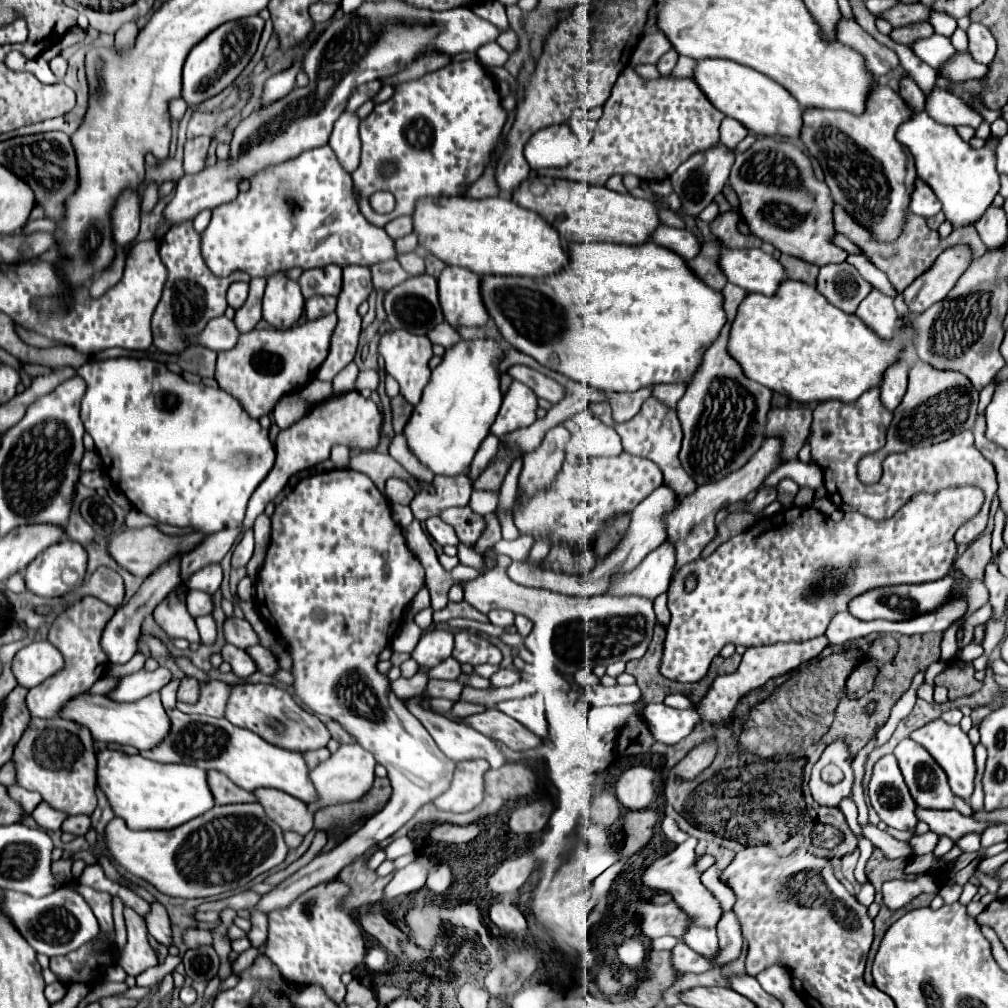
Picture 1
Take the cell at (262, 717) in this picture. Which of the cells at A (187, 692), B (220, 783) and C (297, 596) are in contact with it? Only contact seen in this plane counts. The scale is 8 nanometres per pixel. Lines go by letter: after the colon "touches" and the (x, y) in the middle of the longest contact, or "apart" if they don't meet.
A: apart
B: apart
C: touches (304, 707)

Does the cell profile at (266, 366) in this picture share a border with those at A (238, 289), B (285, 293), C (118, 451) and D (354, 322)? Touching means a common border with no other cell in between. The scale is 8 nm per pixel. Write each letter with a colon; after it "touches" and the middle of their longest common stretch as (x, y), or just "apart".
A: apart
B: touches (285, 328)
C: touches (238, 403)
D: touches (329, 344)

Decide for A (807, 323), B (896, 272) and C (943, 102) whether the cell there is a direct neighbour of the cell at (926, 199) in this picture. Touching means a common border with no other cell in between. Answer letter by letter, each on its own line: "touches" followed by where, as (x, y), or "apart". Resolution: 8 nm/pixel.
A: apart
B: touches (917, 215)
C: apart

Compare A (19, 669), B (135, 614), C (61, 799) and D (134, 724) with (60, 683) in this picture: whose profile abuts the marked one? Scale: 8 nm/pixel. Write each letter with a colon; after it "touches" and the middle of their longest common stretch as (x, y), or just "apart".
A: touches (60, 671)
B: touches (101, 636)
C: touches (45, 718)
D: touches (70, 701)

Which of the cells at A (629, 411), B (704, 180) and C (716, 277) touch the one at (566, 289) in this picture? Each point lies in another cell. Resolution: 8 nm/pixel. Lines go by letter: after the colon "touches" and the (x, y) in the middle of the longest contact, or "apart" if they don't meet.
A: touches (630, 391)
B: apart
C: touches (701, 278)

